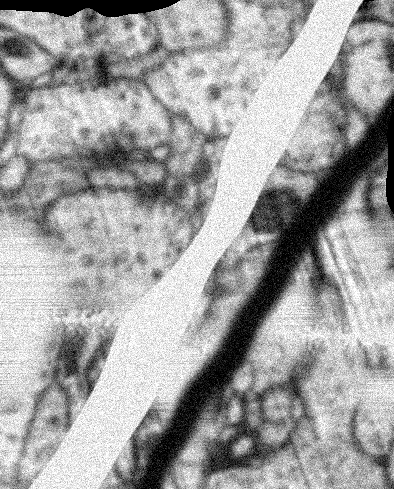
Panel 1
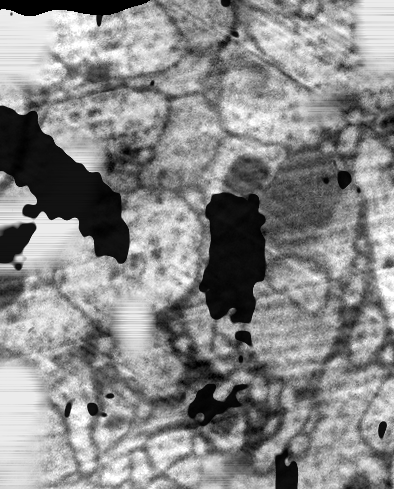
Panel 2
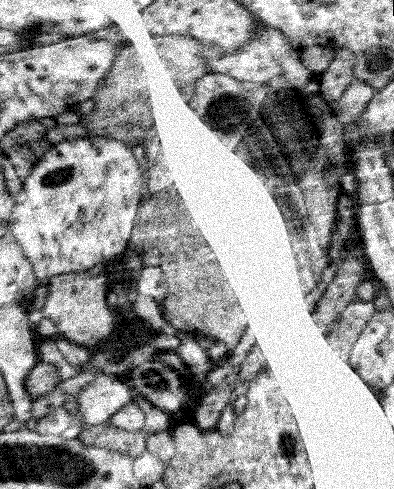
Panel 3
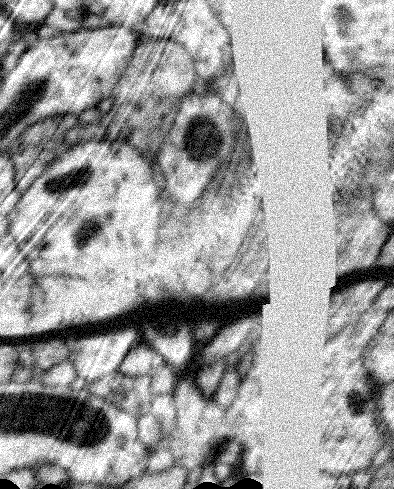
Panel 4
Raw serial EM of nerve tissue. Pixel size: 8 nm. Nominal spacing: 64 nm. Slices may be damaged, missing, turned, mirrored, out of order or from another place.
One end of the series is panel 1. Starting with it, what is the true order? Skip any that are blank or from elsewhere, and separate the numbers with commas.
1, 2, 3, 4

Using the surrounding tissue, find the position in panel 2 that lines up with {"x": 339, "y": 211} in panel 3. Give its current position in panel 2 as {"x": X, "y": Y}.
{"x": 354, "y": 274}

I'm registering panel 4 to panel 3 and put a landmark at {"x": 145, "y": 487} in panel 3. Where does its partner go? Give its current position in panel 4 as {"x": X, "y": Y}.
{"x": 151, "y": 447}

